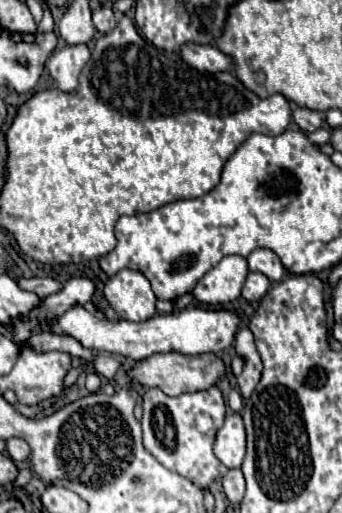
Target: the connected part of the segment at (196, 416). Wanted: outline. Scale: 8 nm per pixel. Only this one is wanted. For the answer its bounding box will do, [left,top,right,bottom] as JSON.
[143,386,225,488]

